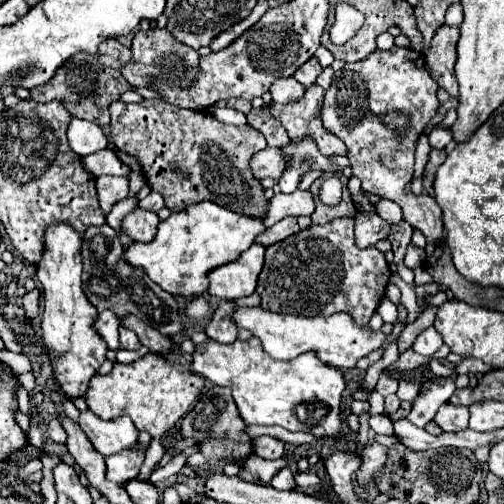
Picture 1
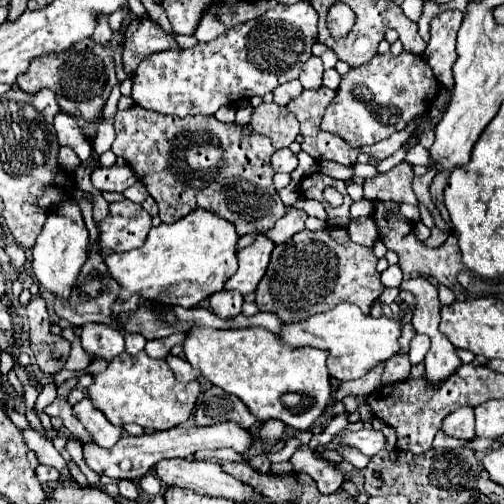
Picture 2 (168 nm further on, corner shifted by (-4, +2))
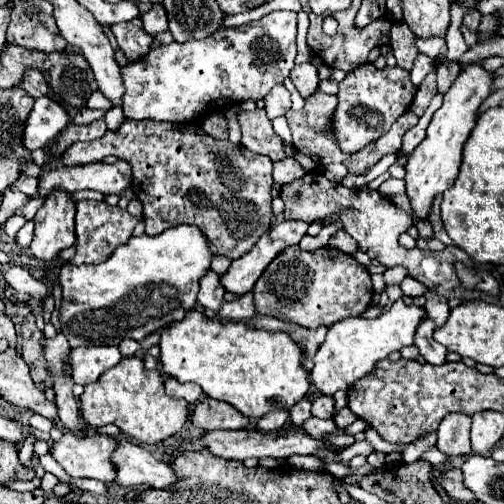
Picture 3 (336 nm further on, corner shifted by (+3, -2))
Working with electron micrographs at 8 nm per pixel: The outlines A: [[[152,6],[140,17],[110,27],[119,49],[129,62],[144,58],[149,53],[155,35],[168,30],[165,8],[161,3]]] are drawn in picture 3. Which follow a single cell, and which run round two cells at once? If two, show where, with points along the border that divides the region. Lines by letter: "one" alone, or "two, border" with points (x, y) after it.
A: two, border (140, 17), (142, 28), (153, 38)

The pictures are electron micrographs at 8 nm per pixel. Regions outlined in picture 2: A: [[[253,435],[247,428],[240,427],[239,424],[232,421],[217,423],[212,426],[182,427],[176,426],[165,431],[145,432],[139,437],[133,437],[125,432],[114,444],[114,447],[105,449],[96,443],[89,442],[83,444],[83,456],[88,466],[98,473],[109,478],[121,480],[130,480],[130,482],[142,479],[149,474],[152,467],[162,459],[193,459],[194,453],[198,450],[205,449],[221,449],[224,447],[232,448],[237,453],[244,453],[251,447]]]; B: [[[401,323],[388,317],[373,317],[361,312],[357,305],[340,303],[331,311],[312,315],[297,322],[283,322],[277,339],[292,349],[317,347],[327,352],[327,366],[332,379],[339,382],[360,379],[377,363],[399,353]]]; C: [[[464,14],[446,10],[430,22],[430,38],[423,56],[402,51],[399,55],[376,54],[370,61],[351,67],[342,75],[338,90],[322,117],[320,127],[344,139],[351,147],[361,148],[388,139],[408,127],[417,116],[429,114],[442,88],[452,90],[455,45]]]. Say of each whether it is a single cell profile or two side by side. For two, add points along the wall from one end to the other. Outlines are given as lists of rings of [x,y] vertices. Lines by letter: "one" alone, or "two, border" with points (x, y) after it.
A: one
B: one
C: two, border (423, 55), (435, 79), (442, 87)

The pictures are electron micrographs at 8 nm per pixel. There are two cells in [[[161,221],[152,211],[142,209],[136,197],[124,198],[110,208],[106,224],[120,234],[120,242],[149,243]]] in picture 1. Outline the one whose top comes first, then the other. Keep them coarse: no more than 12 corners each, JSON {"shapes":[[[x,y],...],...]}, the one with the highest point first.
{"shapes":[[[136,197],[115,203],[107,214],[106,224],[120,234],[122,243],[129,238],[121,234],[125,214],[138,206]],[[138,206],[125,214],[121,234],[149,243],[160,223],[156,213]]]}

